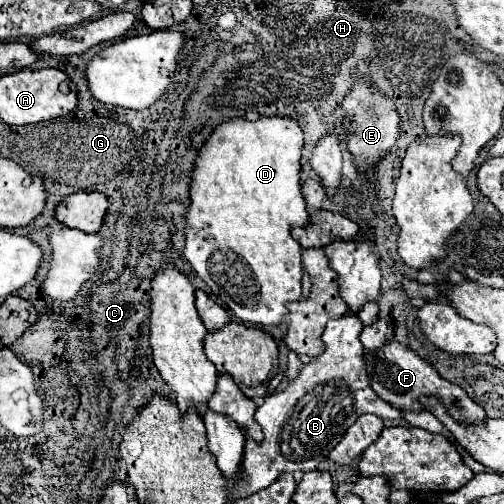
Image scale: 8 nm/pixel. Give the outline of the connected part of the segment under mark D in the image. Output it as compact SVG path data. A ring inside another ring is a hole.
M261 116L255 122L235 118L215 128L195 162L185 258L209 286L211 298L221 300L221 306L247 326L251 326L251 316L283 316L285 320L285 304L301 298L301 246L291 236L295 226L311 226L311 214L301 192L301 150L303 132L291 118Z

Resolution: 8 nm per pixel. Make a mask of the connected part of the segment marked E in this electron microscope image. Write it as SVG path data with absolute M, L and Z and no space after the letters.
M359 80L351 88L351 92L345 98L345 102L341 104L341 108L345 110L345 114L349 114L353 118L353 122L347 126L347 130L349 130L347 150L355 156L357 162L361 162L361 166L375 164L377 158L383 158L387 154L387 150L399 138L399 122L401 120L395 112L393 102L387 100L383 94L379 94L375 88L371 88L365 80Z

